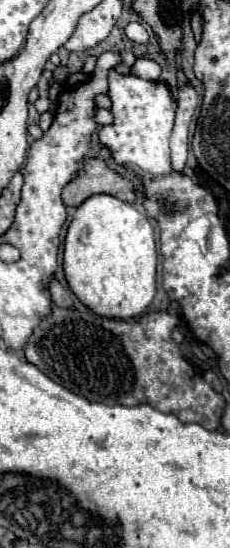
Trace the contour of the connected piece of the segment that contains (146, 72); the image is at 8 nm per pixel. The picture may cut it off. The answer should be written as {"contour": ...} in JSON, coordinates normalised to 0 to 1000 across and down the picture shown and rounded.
{"contour":[[[600,106],[600,109],[574,117],[565,135],[574,135],[574,139],[609,139],[609,142],[626,142],[626,146],[687,146],[687,139],[696,139],[696,120],[687,120],[670,109]]]}

